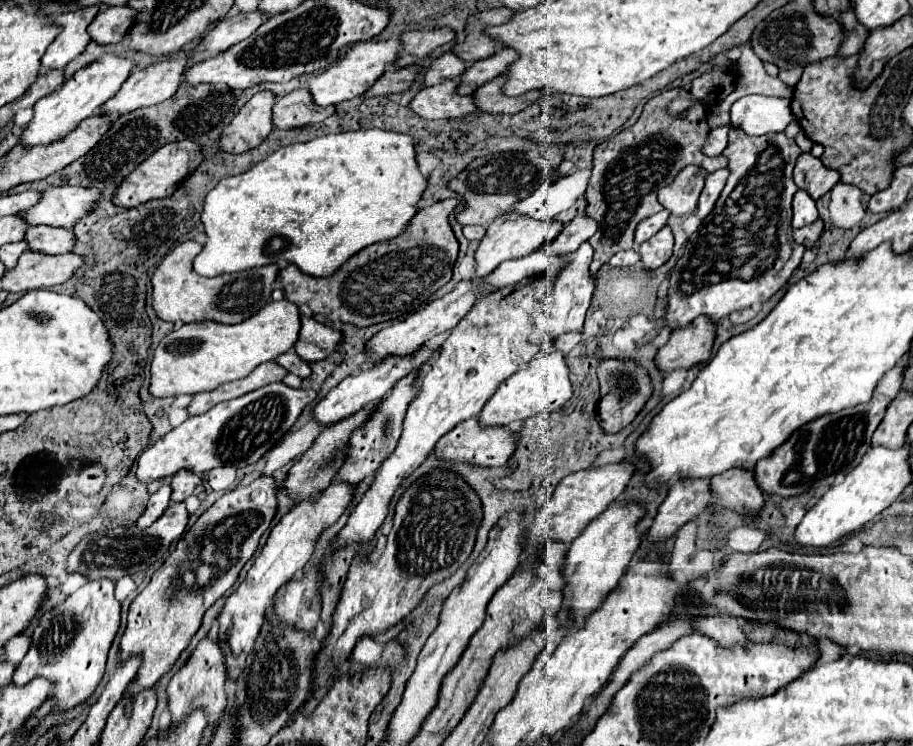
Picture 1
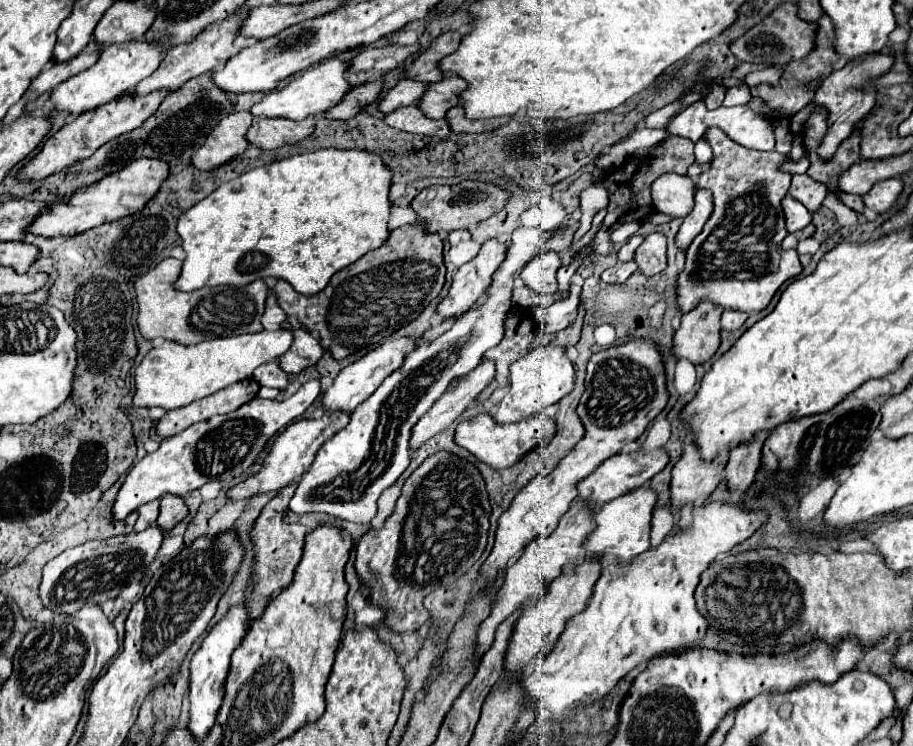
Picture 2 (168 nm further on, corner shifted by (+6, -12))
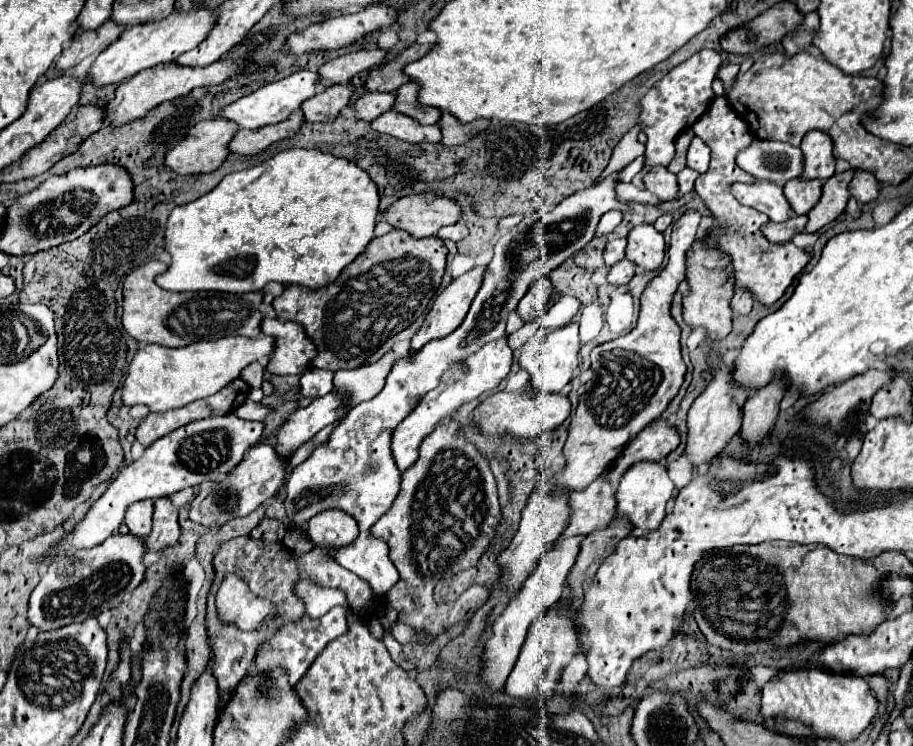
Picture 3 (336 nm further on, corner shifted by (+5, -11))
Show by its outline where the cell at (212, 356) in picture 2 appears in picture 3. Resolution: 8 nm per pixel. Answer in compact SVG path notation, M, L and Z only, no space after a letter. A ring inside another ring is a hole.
M240 335L222 337L222 339L216 339L216 341L198 341L198 343L180 347L180 349L162 347L162 345L144 345L136 353L136 357L132 359L132 363L128 367L128 375L126 375L124 389L122 389L122 403L128 405L128 407L142 403L142 405L148 405L152 411L170 411L170 409L184 407L184 405L188 405L196 399L204 399L204 397L218 393L222 387L226 387L228 383L238 379L244 367L248 367L250 363L254 363L262 357L270 357L274 347L276 347L276 343L268 335L260 335L256 339L240 337Z

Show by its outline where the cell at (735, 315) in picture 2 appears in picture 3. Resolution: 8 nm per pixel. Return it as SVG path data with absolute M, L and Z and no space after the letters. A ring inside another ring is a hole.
M736 289L734 297L732 297L732 311L734 311L734 315L748 315L750 309L752 309L752 303L754 303L754 299L752 299L752 295L748 291Z

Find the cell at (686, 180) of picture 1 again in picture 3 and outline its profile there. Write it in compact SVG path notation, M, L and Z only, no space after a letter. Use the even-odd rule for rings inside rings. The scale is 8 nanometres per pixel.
M654 167L646 177L644 177L646 189L652 191L658 199L670 201L678 193L678 179L674 173L670 173L664 167Z

